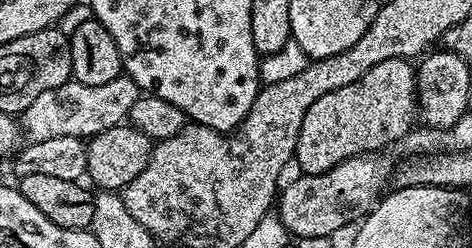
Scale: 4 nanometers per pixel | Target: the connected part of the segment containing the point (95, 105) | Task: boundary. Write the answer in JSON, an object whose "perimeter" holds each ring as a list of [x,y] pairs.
{"perimeter":[[[124,75],[111,79],[111,83],[103,87],[87,87],[70,79],[55,91],[43,91],[43,95],[38,95],[35,103],[25,109],[23,125],[29,141],[55,139],[58,135],[75,135],[88,139],[122,124],[130,116],[138,96],[137,84]]]}

